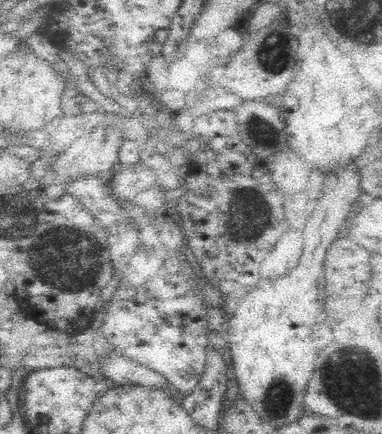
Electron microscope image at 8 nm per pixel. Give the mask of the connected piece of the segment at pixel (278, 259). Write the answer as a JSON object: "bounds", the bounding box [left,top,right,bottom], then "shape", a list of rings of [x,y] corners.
{"bounds":[260,235,303,279],"shape":[[[283,235],[279,245],[261,265],[260,277],[263,279],[277,279],[287,275],[291,269],[299,265],[299,257],[303,251],[303,239],[297,235]]]}

